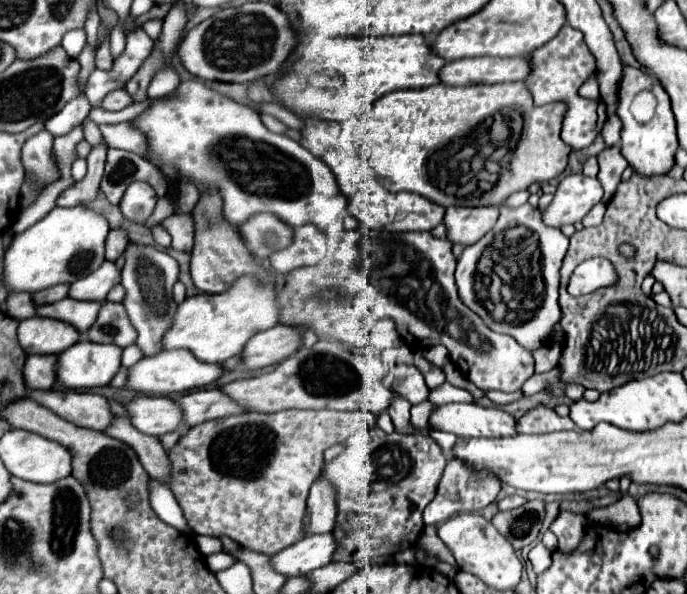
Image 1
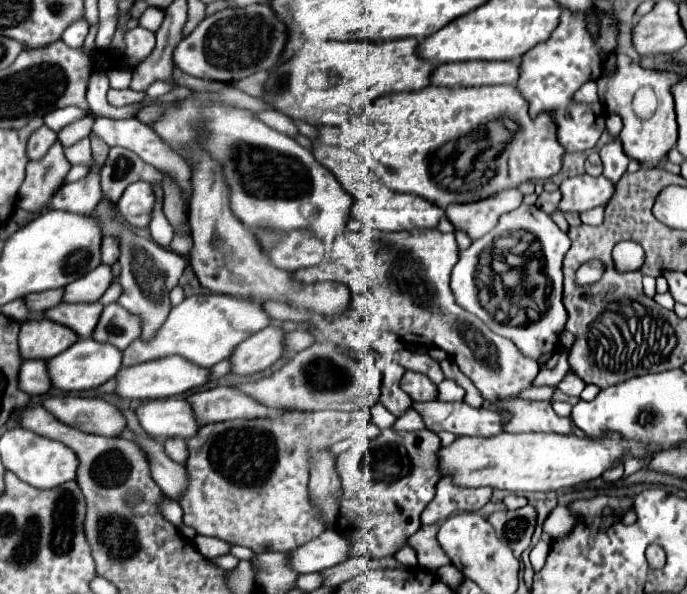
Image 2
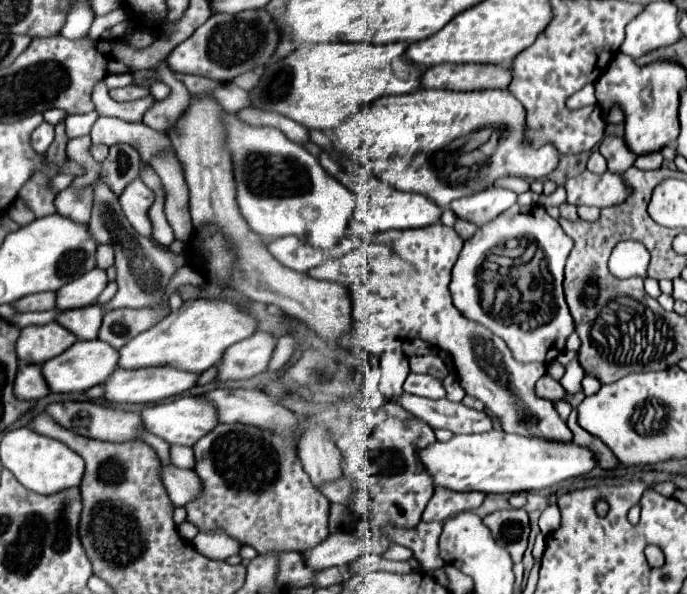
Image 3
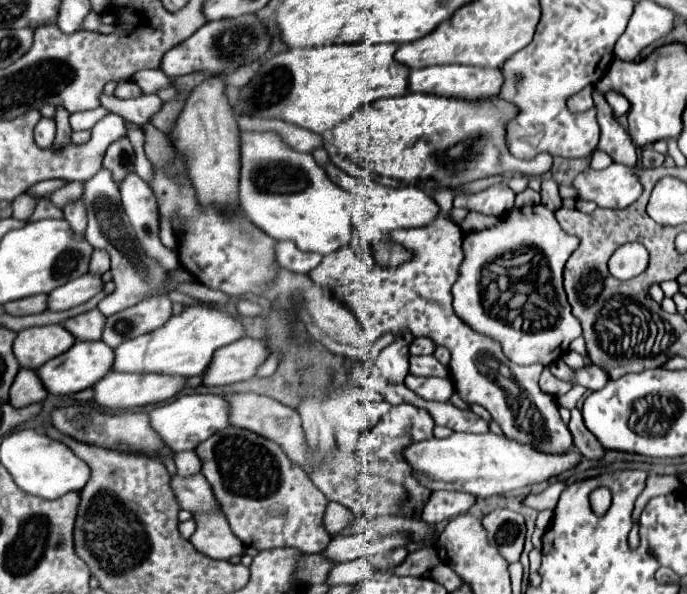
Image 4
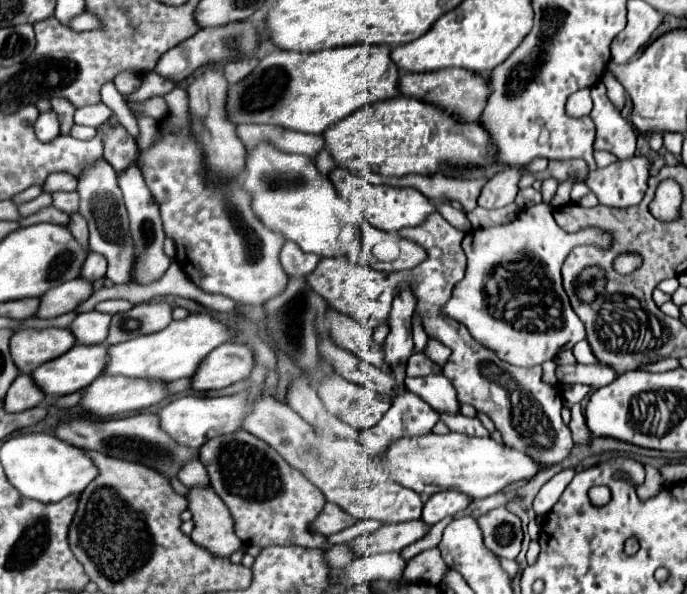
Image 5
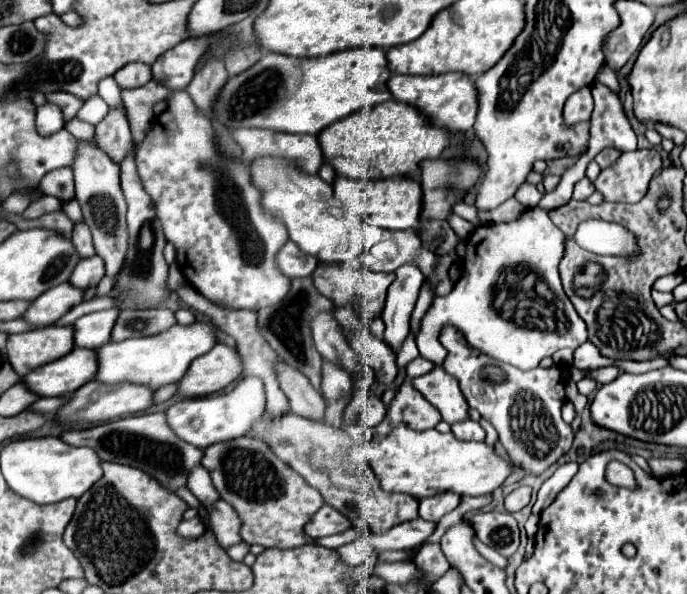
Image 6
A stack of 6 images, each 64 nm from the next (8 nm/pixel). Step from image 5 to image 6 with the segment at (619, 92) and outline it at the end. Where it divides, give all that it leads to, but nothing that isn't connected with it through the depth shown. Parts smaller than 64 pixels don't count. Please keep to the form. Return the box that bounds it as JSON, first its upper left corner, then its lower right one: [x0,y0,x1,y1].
[594,64,620,92]

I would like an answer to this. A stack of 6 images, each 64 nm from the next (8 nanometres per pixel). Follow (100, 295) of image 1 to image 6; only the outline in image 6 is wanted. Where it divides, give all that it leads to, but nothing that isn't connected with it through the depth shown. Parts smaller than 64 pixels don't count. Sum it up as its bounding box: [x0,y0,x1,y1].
[22,282,84,328]

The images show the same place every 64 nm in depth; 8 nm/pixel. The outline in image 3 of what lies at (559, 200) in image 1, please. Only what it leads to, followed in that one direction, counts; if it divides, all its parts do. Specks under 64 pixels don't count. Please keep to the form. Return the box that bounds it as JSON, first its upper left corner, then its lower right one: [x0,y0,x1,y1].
[566,170,632,208]

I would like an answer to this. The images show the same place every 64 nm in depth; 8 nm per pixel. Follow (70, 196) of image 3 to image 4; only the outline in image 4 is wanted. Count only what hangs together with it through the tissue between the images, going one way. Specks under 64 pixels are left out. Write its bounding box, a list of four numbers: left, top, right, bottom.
[64,200,86,236]

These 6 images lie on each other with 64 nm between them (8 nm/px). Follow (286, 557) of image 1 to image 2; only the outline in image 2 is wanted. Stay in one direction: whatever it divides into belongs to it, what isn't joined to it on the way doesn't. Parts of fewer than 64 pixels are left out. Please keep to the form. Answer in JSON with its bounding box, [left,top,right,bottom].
[290,530,352,572]

